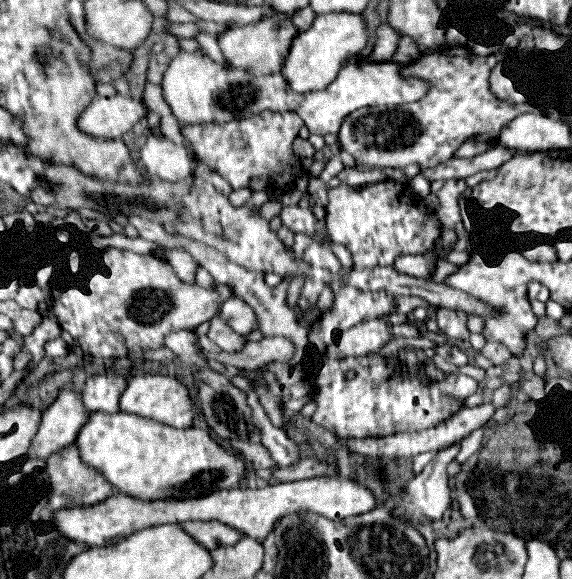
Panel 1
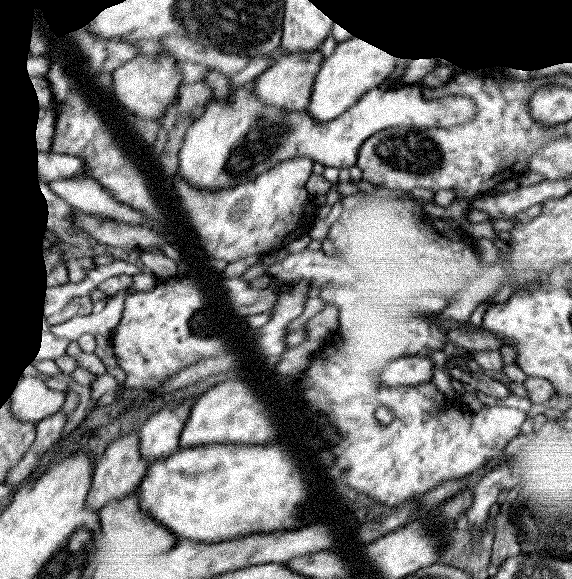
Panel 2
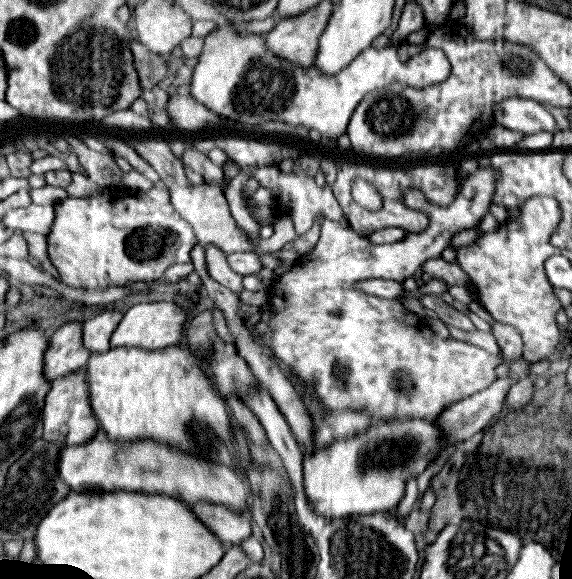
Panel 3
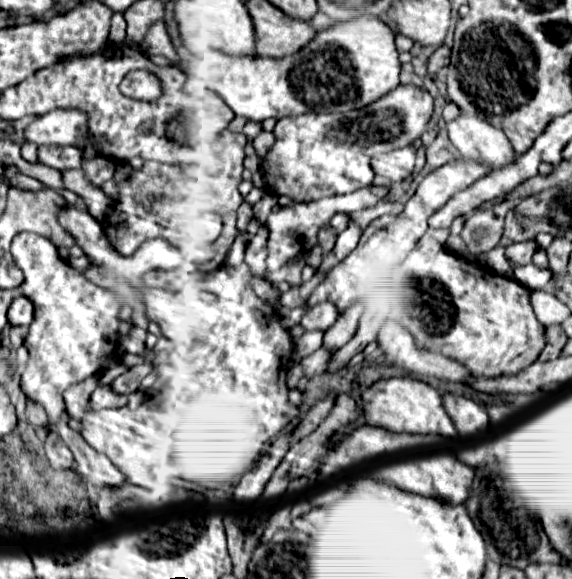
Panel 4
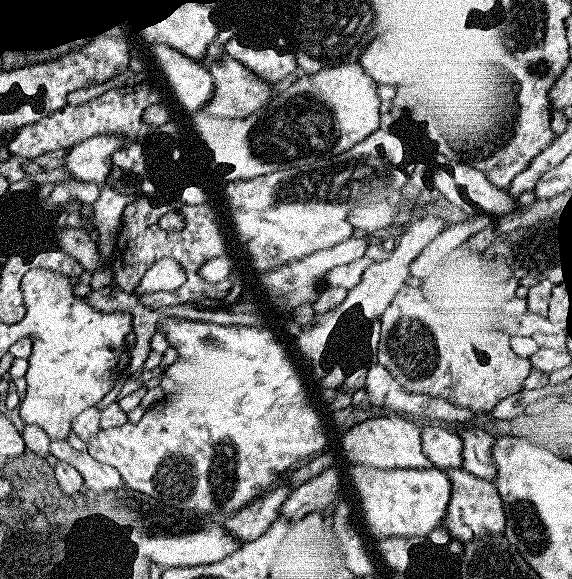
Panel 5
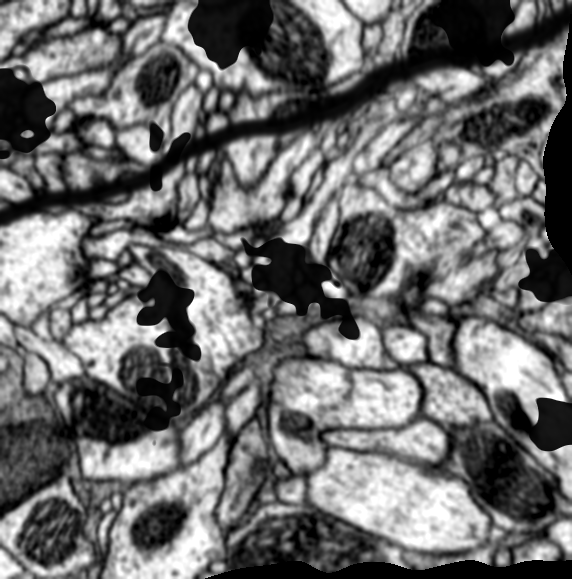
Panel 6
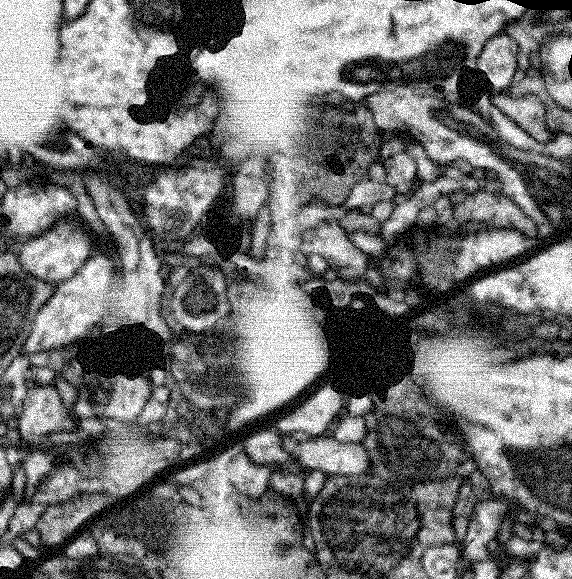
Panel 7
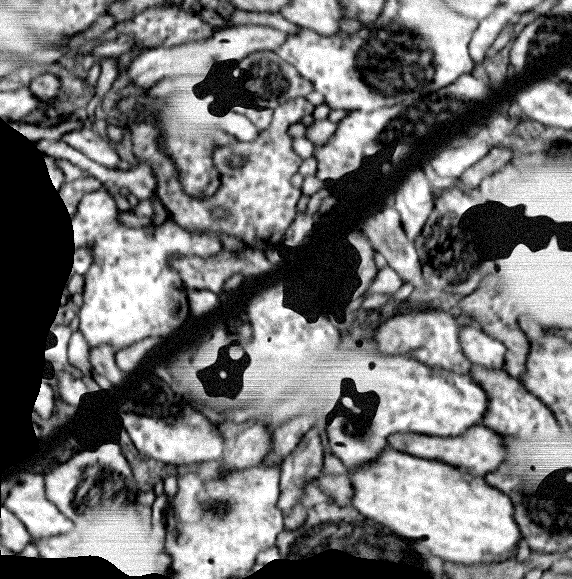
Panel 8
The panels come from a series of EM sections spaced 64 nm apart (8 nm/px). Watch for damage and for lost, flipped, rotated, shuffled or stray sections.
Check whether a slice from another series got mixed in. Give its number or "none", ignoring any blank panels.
7

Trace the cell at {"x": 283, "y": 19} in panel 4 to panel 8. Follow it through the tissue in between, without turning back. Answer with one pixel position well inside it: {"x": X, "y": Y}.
{"x": 316, "y": 8}

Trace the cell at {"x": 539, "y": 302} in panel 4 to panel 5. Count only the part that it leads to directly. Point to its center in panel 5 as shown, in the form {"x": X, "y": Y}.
{"x": 524, "y": 347}

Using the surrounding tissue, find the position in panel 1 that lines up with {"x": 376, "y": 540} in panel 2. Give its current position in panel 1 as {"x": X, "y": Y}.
{"x": 333, "y": 476}

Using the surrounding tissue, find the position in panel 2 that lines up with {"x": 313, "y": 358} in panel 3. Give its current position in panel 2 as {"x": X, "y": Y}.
{"x": 371, "y": 476}

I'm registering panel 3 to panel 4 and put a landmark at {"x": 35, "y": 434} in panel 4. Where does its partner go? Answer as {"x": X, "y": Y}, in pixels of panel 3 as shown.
{"x": 549, "y": 384}

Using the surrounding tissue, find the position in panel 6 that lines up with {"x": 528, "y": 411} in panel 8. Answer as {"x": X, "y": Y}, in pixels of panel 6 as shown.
{"x": 455, "y": 392}

